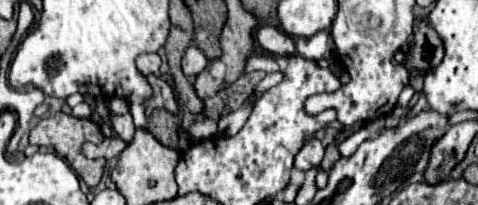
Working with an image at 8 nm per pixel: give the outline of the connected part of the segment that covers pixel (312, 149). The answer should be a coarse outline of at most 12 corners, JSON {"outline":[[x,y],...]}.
{"outline":[[309,139],[295,157],[295,169],[317,167],[325,153],[323,143]]}

